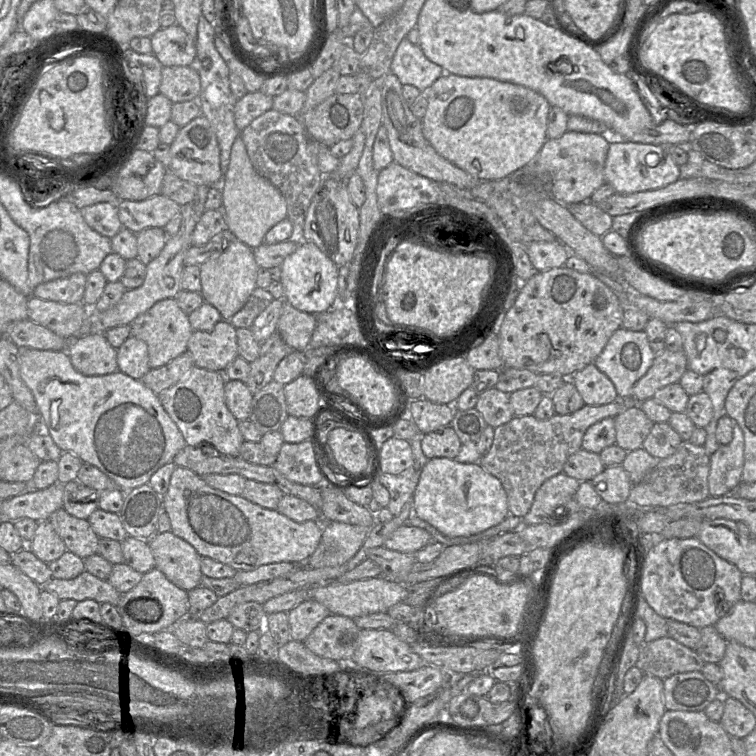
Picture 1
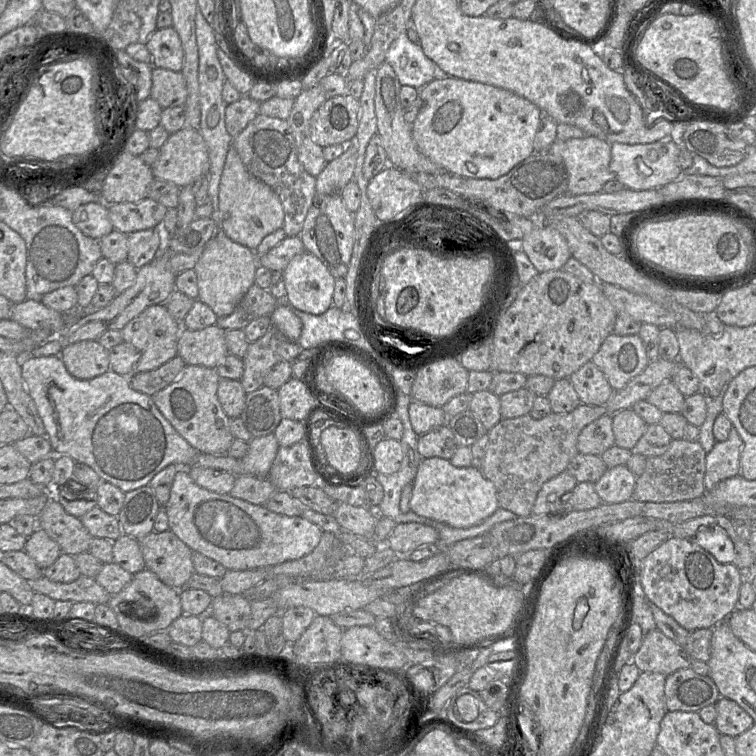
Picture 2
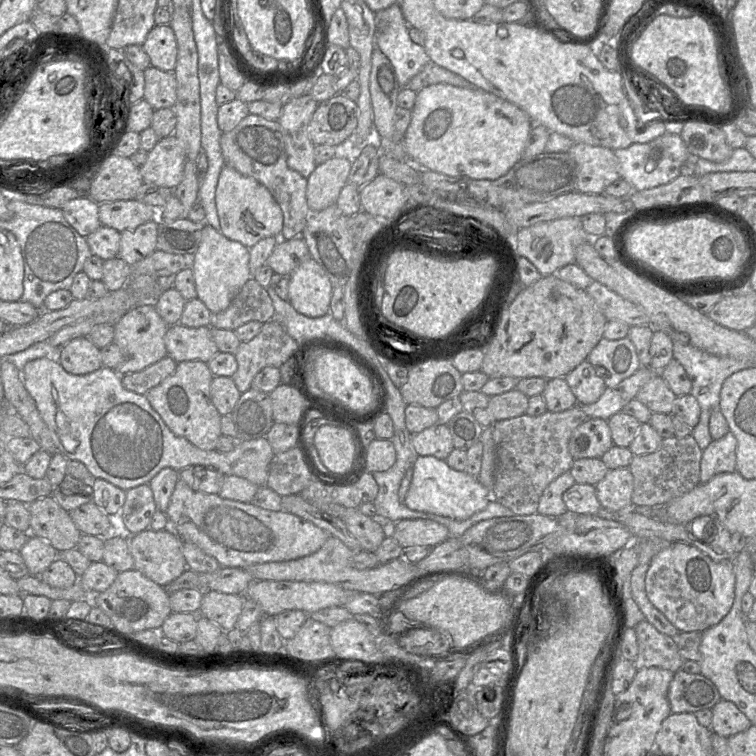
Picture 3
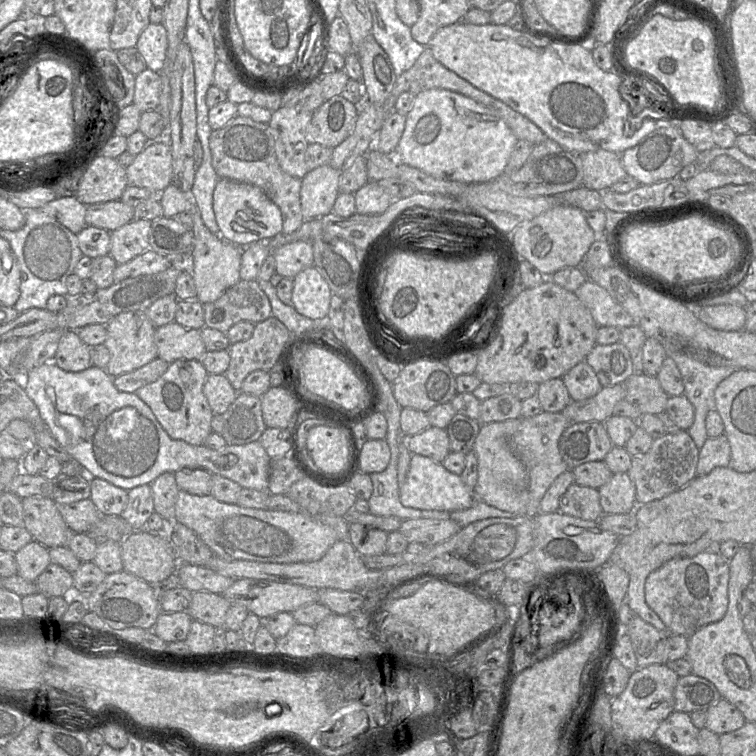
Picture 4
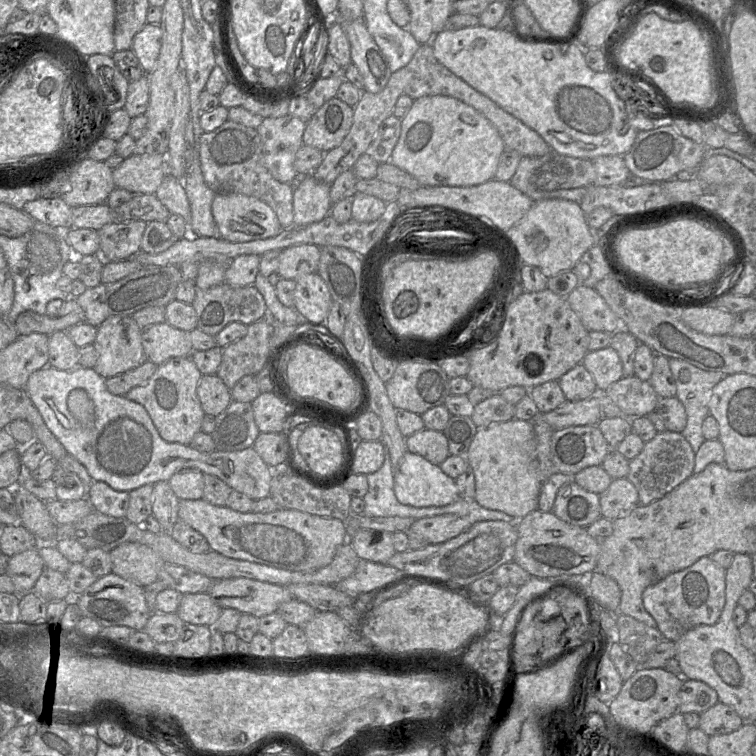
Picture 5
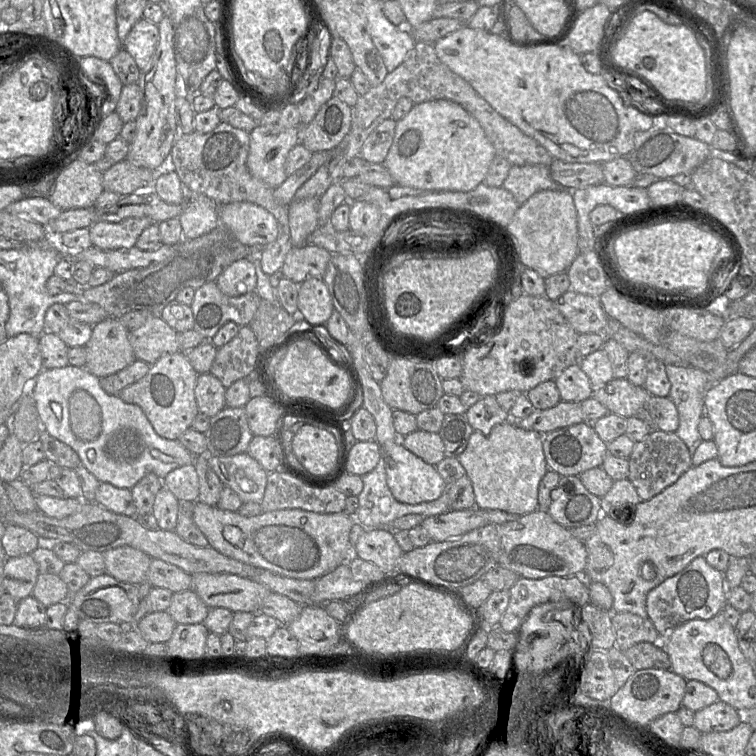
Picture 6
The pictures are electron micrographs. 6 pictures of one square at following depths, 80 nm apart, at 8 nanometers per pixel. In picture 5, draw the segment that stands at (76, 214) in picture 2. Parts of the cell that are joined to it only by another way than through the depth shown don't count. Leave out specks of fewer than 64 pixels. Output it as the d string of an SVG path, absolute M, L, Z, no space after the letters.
M60 197L37 198L27 202L22 210L34 221L39 221L52 227L70 228L72 208Z

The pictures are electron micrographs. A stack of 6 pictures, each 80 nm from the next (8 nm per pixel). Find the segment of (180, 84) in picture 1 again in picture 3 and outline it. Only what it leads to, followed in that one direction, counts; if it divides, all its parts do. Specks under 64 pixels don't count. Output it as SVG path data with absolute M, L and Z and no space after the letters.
M153 66L144 70L144 96L154 110L173 108L176 102L176 79L173 72Z

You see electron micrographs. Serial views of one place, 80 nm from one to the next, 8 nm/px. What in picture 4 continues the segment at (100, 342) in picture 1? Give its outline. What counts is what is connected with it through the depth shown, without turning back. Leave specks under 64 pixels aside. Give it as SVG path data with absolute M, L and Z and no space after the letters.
M65 330L52 362L68 372L86 370L92 366L90 346L81 340L77 331Z

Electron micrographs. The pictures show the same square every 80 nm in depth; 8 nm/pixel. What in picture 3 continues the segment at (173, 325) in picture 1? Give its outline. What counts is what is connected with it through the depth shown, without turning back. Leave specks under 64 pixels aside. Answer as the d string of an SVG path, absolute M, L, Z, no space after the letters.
M153 304L136 307L123 315L114 325L114 343L125 356L124 362L115 370L124 376L140 372L168 356L165 335L168 325L158 314Z

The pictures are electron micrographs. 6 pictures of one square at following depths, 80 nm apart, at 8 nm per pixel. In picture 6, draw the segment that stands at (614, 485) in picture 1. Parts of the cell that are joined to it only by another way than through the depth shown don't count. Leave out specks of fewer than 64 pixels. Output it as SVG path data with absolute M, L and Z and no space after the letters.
M628 479L614 481L609 492L601 498L602 514L616 517L619 513L631 517L640 502L642 500Z

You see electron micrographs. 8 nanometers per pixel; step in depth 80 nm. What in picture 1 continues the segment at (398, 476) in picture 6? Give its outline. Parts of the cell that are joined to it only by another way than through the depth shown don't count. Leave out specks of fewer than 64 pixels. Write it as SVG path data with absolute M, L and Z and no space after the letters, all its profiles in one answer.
M447 457L429 458L414 491L414 515L450 537L470 536L499 524L509 514L507 494L501 481L479 462L462 463Z

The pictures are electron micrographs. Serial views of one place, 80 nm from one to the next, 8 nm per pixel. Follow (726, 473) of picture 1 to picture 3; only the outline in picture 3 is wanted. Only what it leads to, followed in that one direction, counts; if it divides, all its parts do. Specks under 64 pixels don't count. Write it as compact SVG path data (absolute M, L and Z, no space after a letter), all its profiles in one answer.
M731 431L718 440L712 440L702 451L700 483L706 483L720 473L735 472L736 448L737 440Z

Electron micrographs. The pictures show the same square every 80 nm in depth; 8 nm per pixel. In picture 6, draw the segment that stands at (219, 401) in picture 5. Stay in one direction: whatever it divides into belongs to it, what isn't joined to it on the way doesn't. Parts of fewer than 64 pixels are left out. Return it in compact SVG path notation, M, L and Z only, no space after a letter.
M211 373L199 374L195 386L195 399L200 413L212 418L226 406L226 388Z

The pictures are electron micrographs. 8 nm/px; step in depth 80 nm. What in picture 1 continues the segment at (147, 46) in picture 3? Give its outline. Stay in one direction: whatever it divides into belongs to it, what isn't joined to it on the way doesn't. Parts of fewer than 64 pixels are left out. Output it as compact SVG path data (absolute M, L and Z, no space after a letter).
M179 25L160 28L150 39L153 55L163 67L196 64L195 41Z

